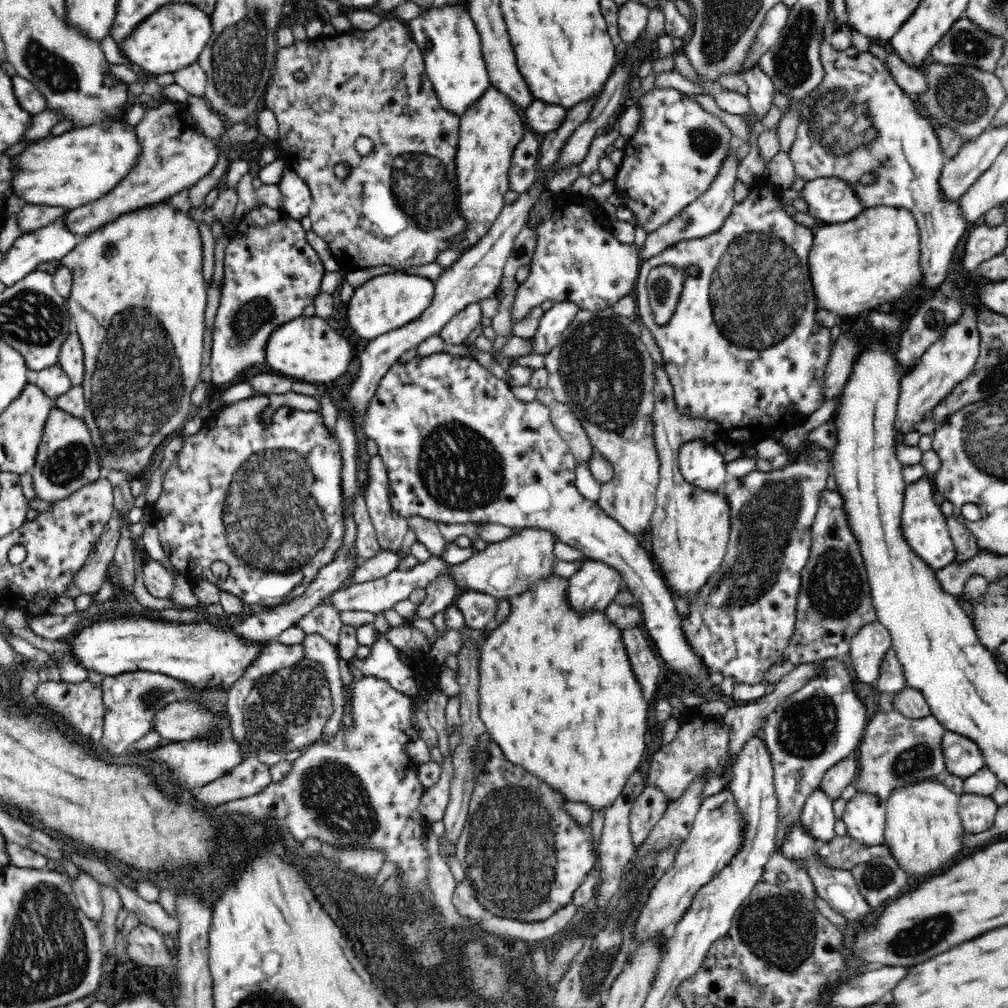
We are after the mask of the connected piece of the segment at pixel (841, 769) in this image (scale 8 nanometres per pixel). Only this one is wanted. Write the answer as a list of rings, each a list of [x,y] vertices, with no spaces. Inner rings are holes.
[[[856,752],[828,768],[823,776],[821,787],[830,798],[838,798],[850,782],[855,782],[858,771],[859,759]]]

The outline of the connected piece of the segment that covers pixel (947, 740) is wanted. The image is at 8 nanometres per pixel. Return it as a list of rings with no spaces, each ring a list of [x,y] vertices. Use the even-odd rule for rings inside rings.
[[[946,731],[940,747],[946,765],[945,773],[962,780],[970,778],[985,765],[985,756],[980,747],[967,736]]]

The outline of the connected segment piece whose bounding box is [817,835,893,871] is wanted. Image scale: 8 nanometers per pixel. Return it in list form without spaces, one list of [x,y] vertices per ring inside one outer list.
[[[848,835],[834,836],[832,840],[820,843],[819,856],[827,866],[839,868],[839,870],[851,870],[856,864],[868,862],[872,858],[890,857],[890,847],[885,843],[878,846],[866,846]]]

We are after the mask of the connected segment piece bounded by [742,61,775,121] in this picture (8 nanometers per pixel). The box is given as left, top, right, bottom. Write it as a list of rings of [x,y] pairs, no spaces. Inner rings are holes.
[[[760,61],[755,66],[744,70],[742,77],[748,85],[747,97],[751,109],[756,112],[760,121],[766,112],[772,108],[772,92],[774,92],[775,86],[771,78],[762,71]]]

